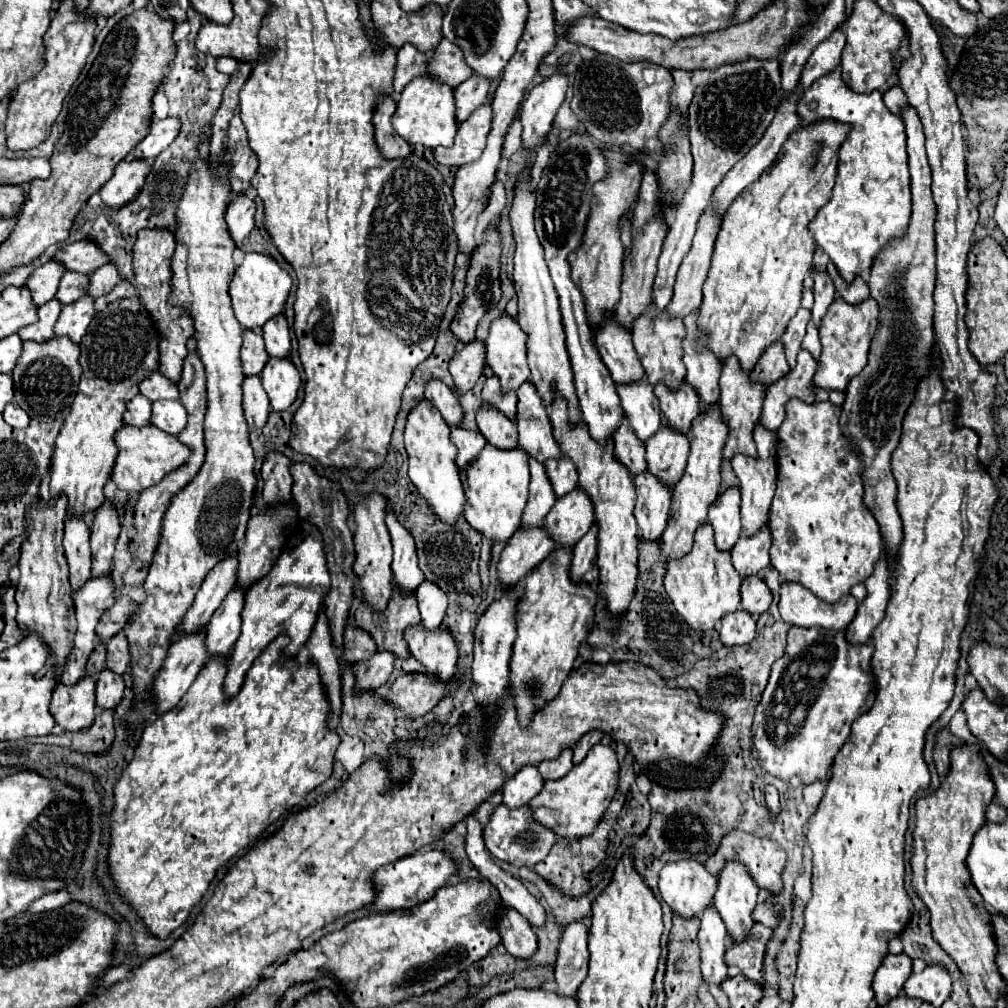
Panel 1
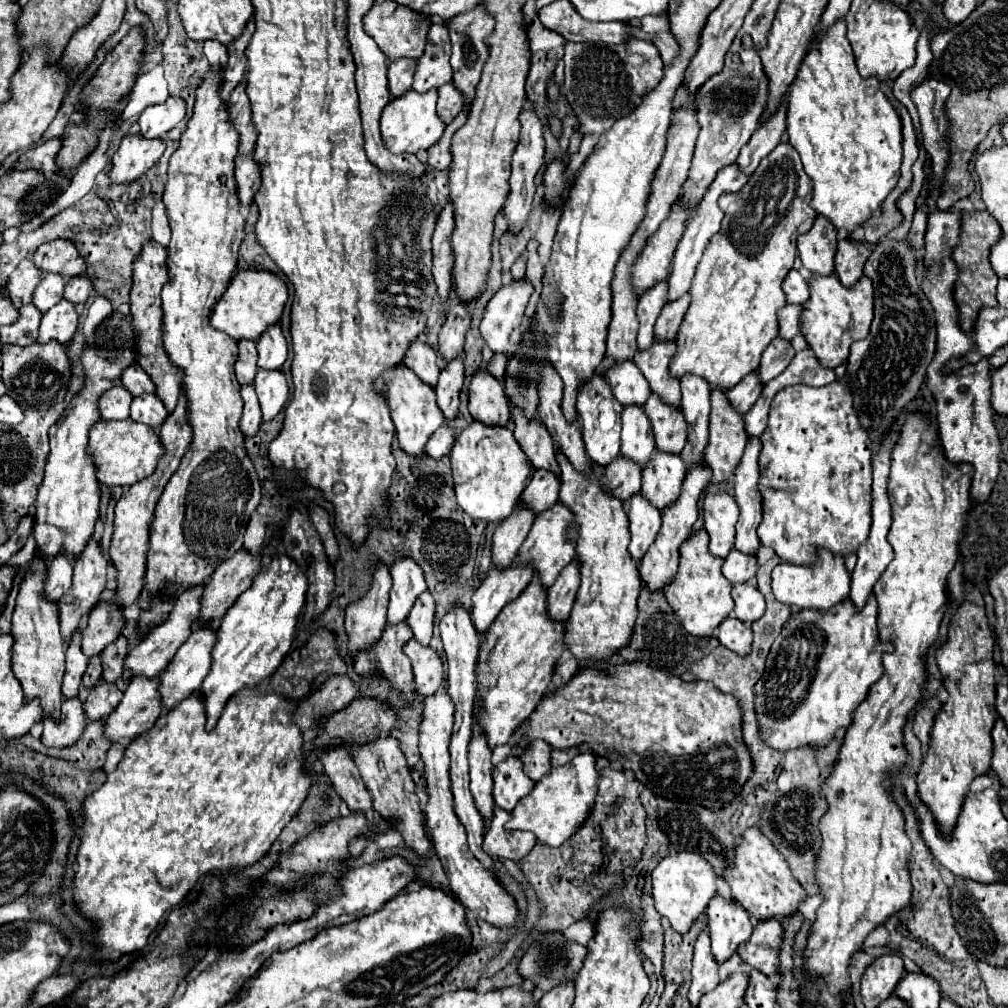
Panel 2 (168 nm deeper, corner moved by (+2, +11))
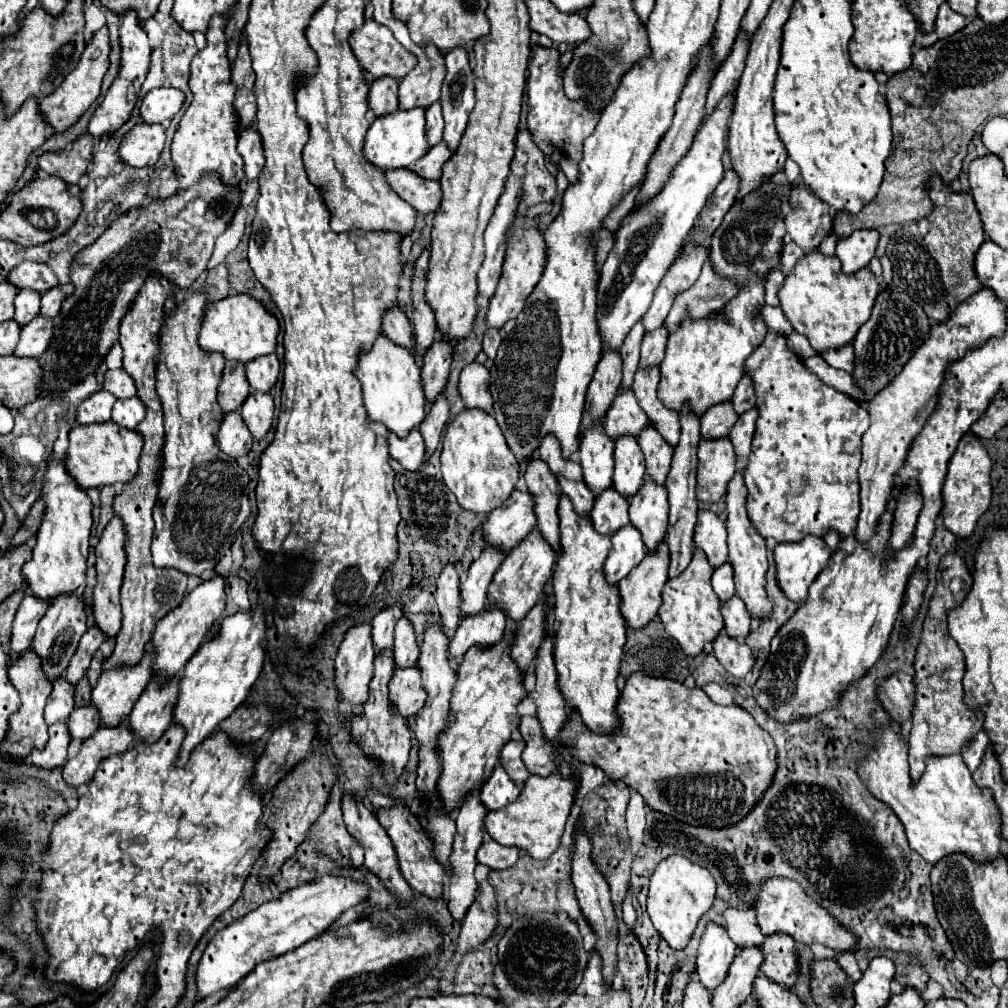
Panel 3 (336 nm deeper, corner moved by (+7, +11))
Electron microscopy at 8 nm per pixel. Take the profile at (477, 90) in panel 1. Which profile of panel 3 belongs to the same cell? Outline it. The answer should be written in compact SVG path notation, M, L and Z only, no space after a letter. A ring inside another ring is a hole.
M435 103L429 107L427 111L427 141L429 141L429 147L431 145L437 145L441 141L441 135L443 135L443 117L441 117L441 105Z

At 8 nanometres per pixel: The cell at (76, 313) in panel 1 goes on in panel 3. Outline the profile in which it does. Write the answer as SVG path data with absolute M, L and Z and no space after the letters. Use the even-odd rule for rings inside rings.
M37 315L29 325L21 327L21 339L15 349L15 357L39 357L53 337L53 321Z

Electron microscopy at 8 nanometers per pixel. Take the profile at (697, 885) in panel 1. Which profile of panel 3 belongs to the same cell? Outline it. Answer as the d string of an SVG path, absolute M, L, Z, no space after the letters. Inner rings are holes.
M671 855L661 861L651 875L651 887L647 897L647 913L659 931L659 935L669 943L671 949L685 949L699 919L711 909L715 901L715 881L711 873L691 863L681 855Z

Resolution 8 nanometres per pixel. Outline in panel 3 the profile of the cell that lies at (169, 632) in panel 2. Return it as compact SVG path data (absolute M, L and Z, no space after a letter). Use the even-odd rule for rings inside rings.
M147 651L139 665L103 671L91 691L91 705L99 711L101 725L117 727L131 713L135 701L151 681L151 657Z

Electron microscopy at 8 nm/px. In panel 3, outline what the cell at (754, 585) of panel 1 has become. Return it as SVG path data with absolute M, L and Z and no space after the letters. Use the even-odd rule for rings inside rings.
M735 595L721 605L721 613L725 619L725 633L733 639L743 641L749 635L749 625L751 625L751 617L745 609L745 603Z

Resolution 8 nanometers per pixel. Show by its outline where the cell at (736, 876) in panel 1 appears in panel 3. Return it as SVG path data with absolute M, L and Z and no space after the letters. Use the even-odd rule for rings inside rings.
M709 923L697 955L697 977L709 993L713 993L713 989L725 981L735 953L737 947L729 939L727 931L721 925Z

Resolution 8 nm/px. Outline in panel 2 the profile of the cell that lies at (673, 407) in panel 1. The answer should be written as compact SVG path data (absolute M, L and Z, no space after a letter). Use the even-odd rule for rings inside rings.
M650 393L644 409L652 421L656 449L680 453L686 445L686 417L682 417L682 409L666 405L656 393Z

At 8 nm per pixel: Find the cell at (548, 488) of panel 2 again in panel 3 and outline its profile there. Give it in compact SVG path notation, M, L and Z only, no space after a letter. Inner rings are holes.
M513 491L505 505L493 509L483 523L483 541L489 547L497 547L501 553L509 553L521 539L535 529L533 497L529 493Z

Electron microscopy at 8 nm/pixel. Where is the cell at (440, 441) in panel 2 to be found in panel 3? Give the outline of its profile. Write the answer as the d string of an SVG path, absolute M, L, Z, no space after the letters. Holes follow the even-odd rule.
M413 429L413 433L409 433L409 437L397 437L395 433L389 433L387 449L389 449L389 457L395 459L407 471L417 471L423 463L425 443L417 429Z

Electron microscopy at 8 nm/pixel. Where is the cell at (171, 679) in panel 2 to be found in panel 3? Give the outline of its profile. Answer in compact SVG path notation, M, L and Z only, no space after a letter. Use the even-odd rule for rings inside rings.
M177 677L169 679L165 685L159 685L155 679L147 685L129 715L129 727L137 741L153 743L169 729L173 707L177 703L177 693Z

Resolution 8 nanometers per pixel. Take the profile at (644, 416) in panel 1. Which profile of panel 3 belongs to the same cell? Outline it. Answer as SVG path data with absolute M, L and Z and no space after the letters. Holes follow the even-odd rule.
M621 437L615 441L615 475L613 487L623 497L631 499L637 495L645 479L645 461L641 457L641 449L633 437Z

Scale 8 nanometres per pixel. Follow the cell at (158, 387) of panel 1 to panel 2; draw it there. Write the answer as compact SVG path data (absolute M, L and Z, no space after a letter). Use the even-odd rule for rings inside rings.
M130 365L130 367L122 373L122 385L124 385L132 395L154 393L154 383L150 381L150 375L148 375L140 365Z

